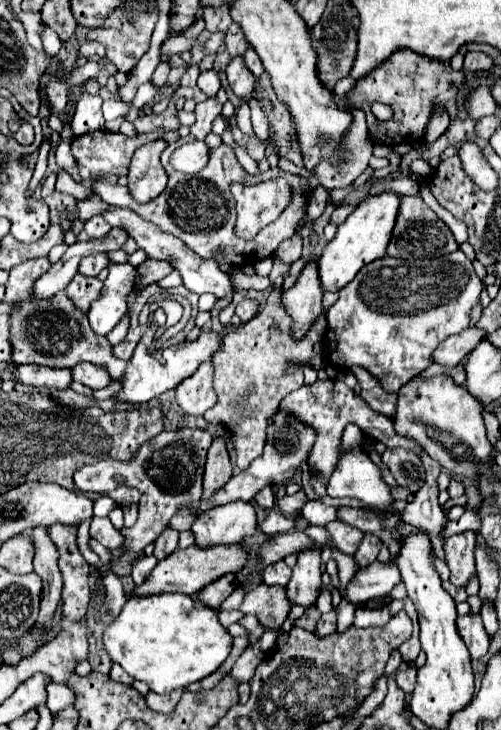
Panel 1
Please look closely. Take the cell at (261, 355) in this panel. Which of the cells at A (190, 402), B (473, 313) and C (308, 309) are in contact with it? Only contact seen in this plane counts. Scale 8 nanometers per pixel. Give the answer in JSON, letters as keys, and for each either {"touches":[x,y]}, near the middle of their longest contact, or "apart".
{"A":{"touches":[213,387]},"B":{"touches":[326,328]},"C":{"touches":[291,321]}}

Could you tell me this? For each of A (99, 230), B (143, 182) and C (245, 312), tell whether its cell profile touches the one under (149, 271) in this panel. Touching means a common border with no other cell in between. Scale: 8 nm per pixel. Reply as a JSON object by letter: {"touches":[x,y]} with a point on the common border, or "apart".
{"A":"apart","B":"apart","C":"apart"}

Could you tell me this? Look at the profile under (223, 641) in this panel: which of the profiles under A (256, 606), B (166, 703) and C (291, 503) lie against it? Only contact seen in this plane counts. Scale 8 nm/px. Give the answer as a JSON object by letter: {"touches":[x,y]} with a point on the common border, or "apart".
{"A":"apart","B":{"touches":[166,693]},"C":"apart"}

